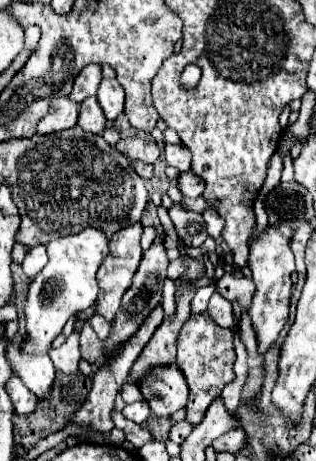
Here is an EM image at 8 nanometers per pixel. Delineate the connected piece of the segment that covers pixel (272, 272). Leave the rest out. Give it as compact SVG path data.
M266 227L262 237L252 245L248 261L250 261L248 267L252 271L252 279L256 283L254 307L248 313L250 313L252 327L258 337L258 351L260 351L260 355L266 355L270 351L270 347L276 343L284 323L288 321L290 293L292 293L290 275L294 271L294 255L292 255L290 245L284 239L284 235L274 227Z

